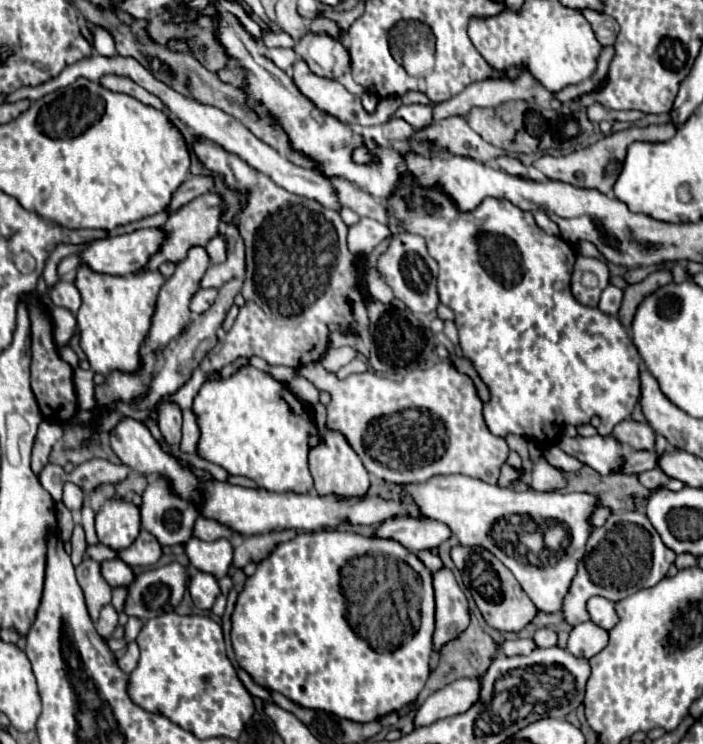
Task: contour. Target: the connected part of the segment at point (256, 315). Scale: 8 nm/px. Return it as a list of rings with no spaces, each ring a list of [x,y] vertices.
[[[198,137],[192,149],[198,161],[210,173],[220,175],[228,189],[246,195],[246,205],[234,219],[246,243],[246,279],[242,285],[246,305],[240,307],[226,337],[220,339],[202,359],[202,369],[194,369],[192,377],[166,397],[166,401],[178,403],[182,411],[190,409],[198,387],[206,381],[206,375],[214,377],[224,365],[238,357],[248,359],[256,355],[268,365],[300,369],[318,361],[326,353],[330,337],[328,323],[340,323],[344,331],[358,333],[360,337],[364,337],[370,327],[366,293],[360,287],[360,259],[348,249],[348,227],[340,213],[322,207],[318,201],[288,193],[238,155],[228,153],[204,137]]]

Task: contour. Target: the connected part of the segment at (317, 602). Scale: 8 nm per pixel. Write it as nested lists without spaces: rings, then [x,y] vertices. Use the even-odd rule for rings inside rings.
[[[316,531],[316,533],[298,533],[292,541],[280,543],[266,559],[262,559],[258,563],[256,573],[246,579],[244,589],[238,595],[238,601],[236,601],[236,607],[234,607],[234,613],[232,613],[232,633],[230,635],[232,635],[232,649],[234,649],[234,655],[236,655],[238,667],[242,667],[252,677],[252,681],[256,685],[260,685],[260,687],[264,687],[268,691],[278,691],[278,693],[286,695],[290,701],[298,703],[300,707],[326,711],[326,713],[332,713],[332,715],[338,715],[338,717],[350,719],[350,721],[368,723],[368,721],[376,721],[376,719],[384,717],[386,713],[392,713],[392,711],[398,711],[398,709],[410,705],[418,697],[418,693],[422,691],[422,687],[424,687],[424,683],[428,679],[428,673],[430,673],[428,661],[430,661],[430,655],[432,655],[432,633],[434,633],[434,591],[432,591],[432,577],[424,569],[424,565],[420,567],[420,563],[414,559],[414,555],[410,555],[410,551],[406,547],[402,547],[400,543],[394,543],[392,539],[362,537],[362,535],[356,535],[356,533],[342,533],[342,531]],[[366,553],[386,553],[386,555],[392,555],[392,557],[398,557],[398,559],[400,559],[400,555],[408,555],[406,557],[406,563],[410,567],[414,565],[416,573],[422,577],[422,589],[424,589],[424,593],[422,593],[422,627],[420,627],[420,631],[408,643],[404,643],[400,649],[396,649],[392,653],[378,653],[378,651],[374,651],[366,641],[358,639],[354,635],[354,631],[350,629],[350,625],[346,623],[346,607],[344,607],[344,597],[342,597],[342,591],[340,591],[340,569],[342,569],[342,565],[348,559],[360,557],[360,555],[366,555]]]

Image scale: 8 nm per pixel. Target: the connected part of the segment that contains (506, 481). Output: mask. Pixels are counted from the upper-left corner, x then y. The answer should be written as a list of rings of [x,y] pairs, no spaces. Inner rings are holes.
[[[503,465],[500,471],[500,479],[498,479],[498,485],[500,487],[510,487],[512,481],[520,479],[520,471],[518,469],[512,469],[510,465]]]

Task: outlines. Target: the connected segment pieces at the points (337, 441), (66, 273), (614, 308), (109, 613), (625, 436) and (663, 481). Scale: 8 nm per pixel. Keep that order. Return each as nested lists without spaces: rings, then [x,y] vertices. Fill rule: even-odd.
[[[320,429],[318,431],[320,443],[310,449],[310,473],[314,477],[316,491],[320,495],[366,495],[370,487],[370,475],[366,467],[362,465],[356,451],[350,447],[346,437],[332,429]]]
[[[75,253],[73,255],[64,258],[60,262],[57,269],[59,280],[62,279],[66,282],[74,283],[74,280],[76,278],[77,268],[80,262],[81,261],[79,257],[79,253]]]
[[[608,285],[604,291],[602,291],[602,297],[600,297],[600,303],[598,303],[598,309],[606,315],[618,315],[620,311],[620,305],[622,305],[622,289],[614,287],[614,285]]]
[[[106,605],[102,609],[102,613],[100,613],[100,619],[96,621],[98,635],[104,637],[104,639],[108,639],[114,633],[116,625],[118,625],[118,613],[116,613],[116,609],[112,605]]]
[[[626,419],[626,421],[618,423],[618,427],[614,427],[614,437],[622,445],[628,445],[636,451],[654,449],[654,431],[650,429],[648,423],[638,423],[638,421]]]
[[[654,469],[654,471],[644,471],[644,473],[640,473],[640,481],[642,481],[648,489],[652,489],[652,491],[656,491],[656,489],[680,491],[680,489],[684,487],[682,481],[668,477],[662,469]]]

